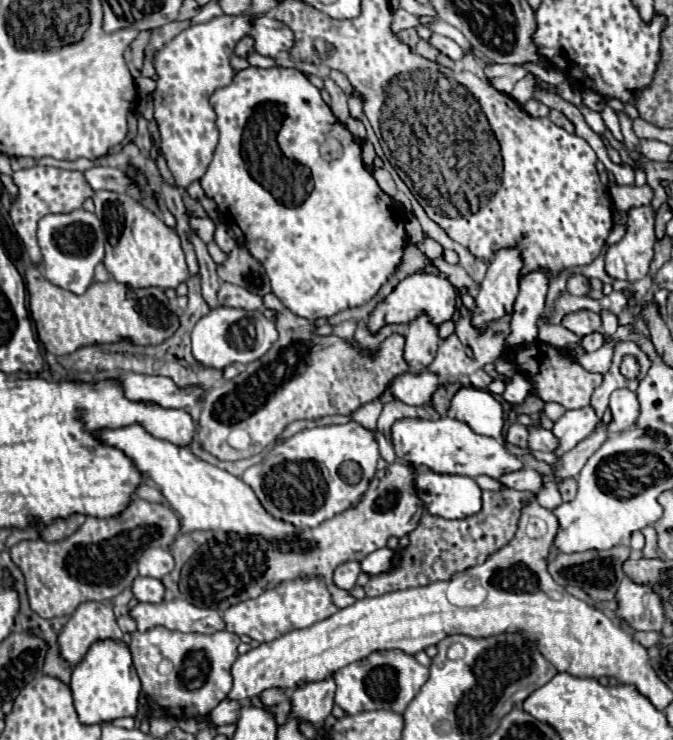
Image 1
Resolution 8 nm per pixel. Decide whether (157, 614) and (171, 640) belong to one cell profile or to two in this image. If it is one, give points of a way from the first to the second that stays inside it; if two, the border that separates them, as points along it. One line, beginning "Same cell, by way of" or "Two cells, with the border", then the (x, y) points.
Two cells, with the border (138, 631), (144, 632), (158, 625), (187, 634), (191, 632), (214, 634), (226, 630)

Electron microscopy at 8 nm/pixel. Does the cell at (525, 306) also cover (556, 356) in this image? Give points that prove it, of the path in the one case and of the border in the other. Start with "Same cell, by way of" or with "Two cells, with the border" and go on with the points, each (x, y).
Two cells, with the border (505, 352), (508, 352), (512, 347), (515, 346), (529, 345), (530, 343), (534, 343), (534, 341), (537, 341), (537, 338)

